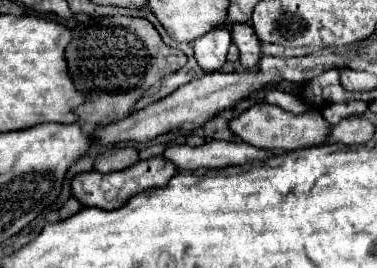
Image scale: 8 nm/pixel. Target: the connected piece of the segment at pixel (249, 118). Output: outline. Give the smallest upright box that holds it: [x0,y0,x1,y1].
[230,104,330,152]

